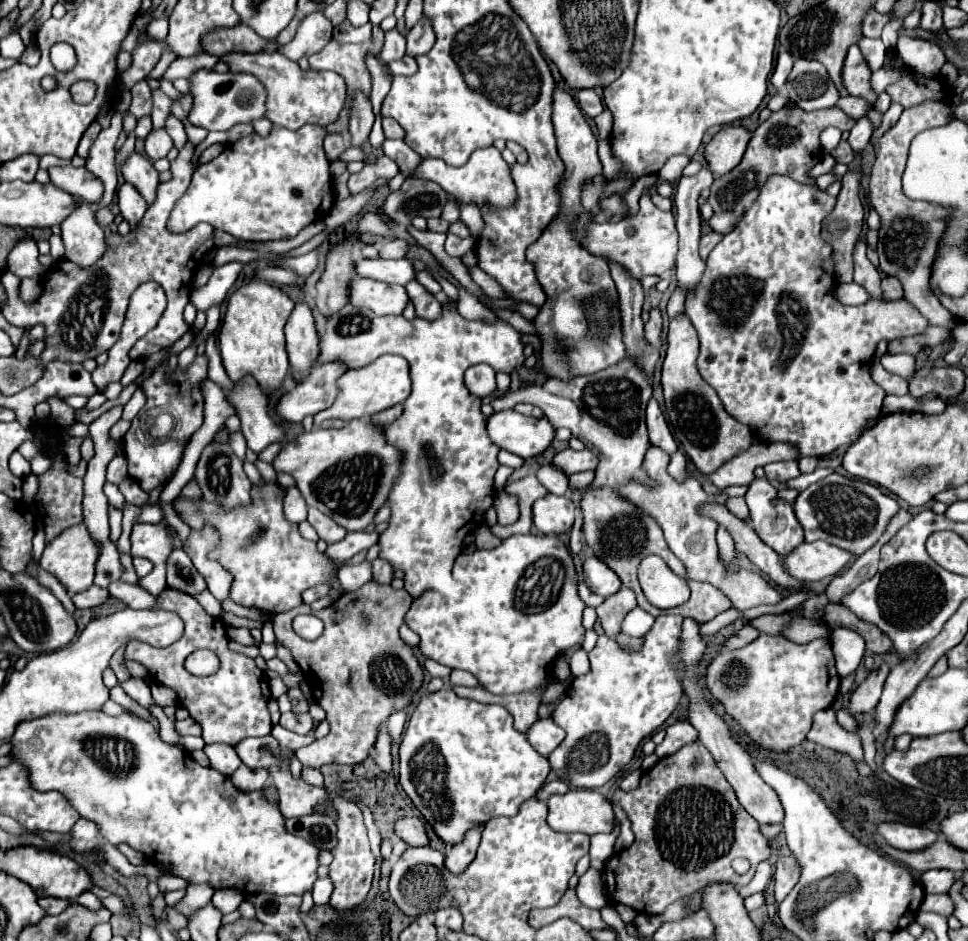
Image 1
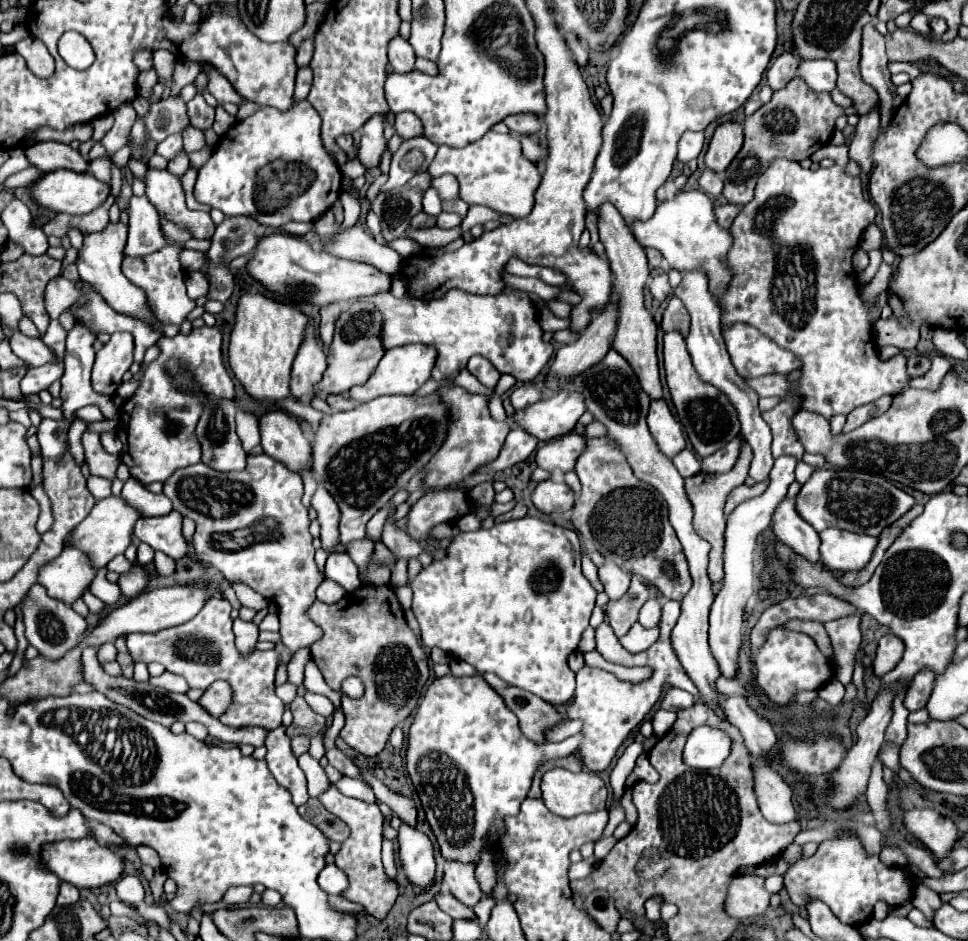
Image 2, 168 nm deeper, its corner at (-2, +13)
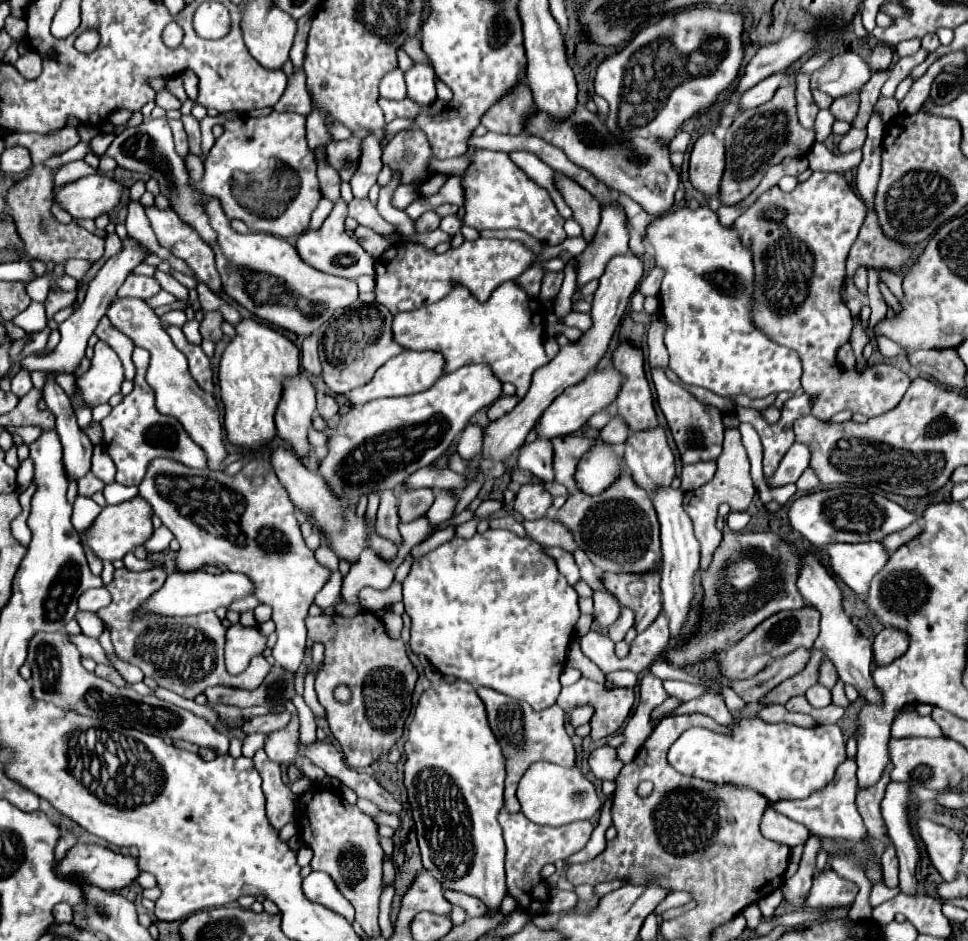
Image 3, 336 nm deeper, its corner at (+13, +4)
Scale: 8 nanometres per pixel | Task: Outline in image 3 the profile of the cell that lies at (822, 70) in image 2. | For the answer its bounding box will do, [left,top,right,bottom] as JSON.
[811,51,873,99]

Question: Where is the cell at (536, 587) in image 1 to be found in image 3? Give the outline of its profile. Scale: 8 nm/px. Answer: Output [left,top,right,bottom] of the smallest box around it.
[403,529,579,711]

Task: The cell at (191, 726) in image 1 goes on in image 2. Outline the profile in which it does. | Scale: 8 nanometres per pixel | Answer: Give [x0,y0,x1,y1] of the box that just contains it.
[198,680,232,716]

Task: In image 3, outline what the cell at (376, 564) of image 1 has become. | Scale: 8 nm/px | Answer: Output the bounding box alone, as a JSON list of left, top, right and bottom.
[377,489,401,545]

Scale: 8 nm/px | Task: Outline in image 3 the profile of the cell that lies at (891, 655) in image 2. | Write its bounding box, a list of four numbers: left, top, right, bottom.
[873,627,909,665]

